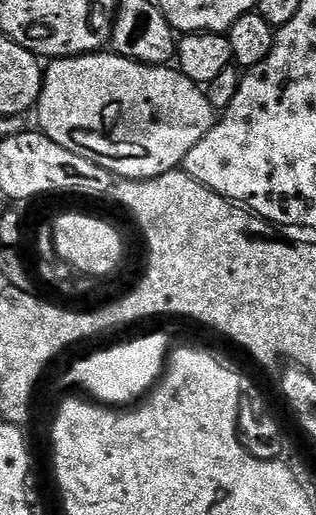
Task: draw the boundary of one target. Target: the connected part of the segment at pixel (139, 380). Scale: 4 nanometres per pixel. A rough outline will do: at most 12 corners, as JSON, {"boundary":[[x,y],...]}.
{"boundary":[[165,333],[81,357],[61,377],[106,407],[140,402],[161,380]]}

